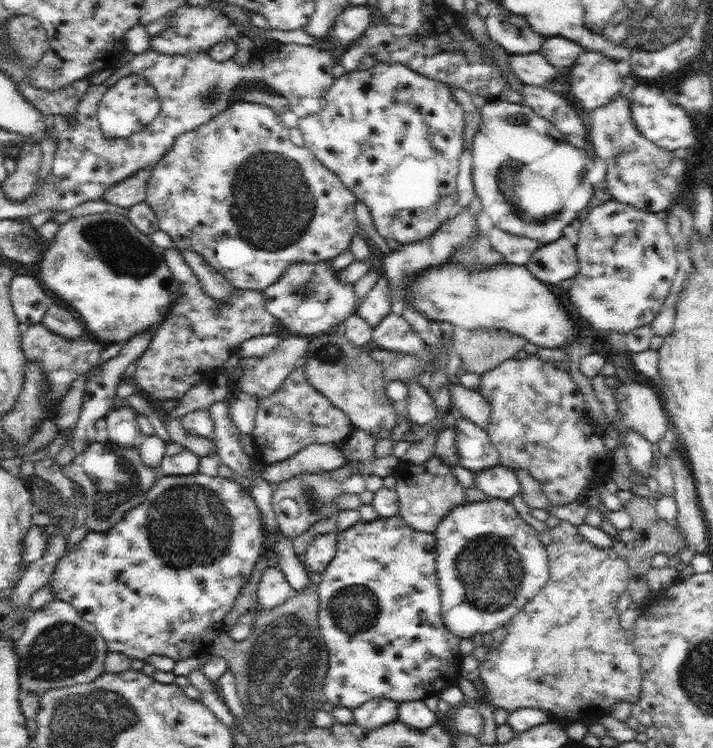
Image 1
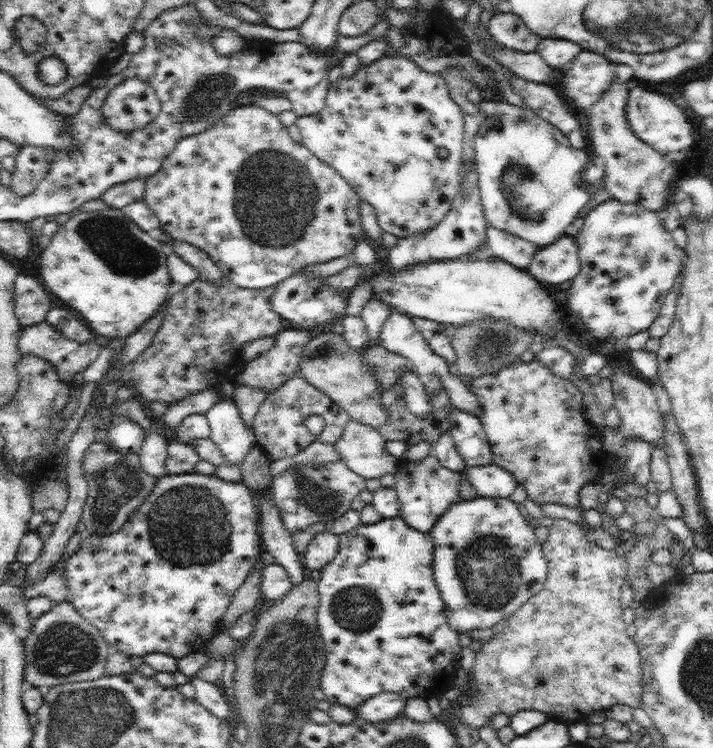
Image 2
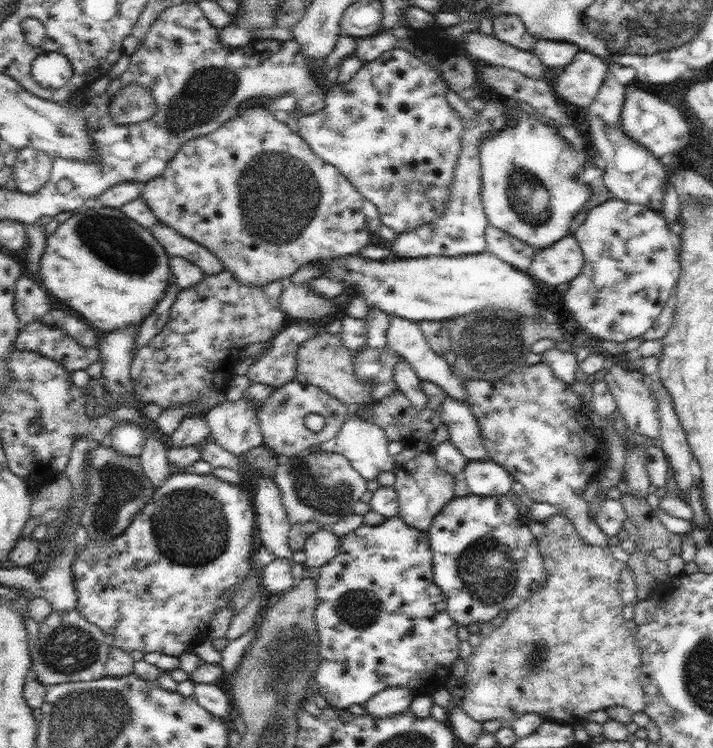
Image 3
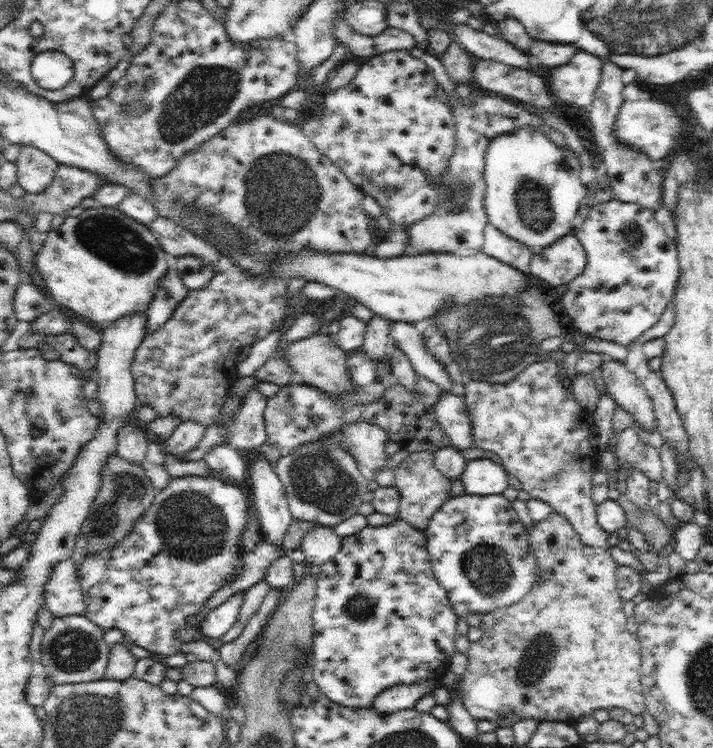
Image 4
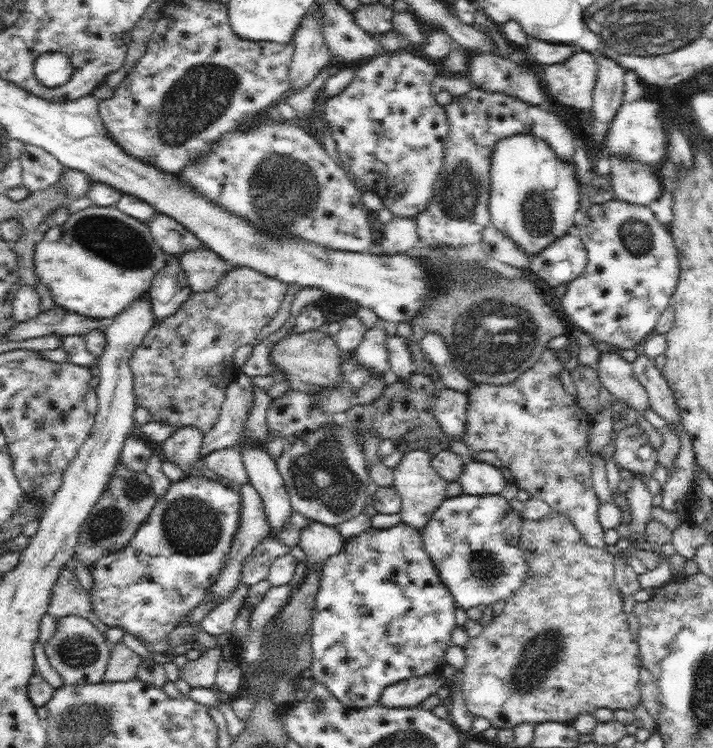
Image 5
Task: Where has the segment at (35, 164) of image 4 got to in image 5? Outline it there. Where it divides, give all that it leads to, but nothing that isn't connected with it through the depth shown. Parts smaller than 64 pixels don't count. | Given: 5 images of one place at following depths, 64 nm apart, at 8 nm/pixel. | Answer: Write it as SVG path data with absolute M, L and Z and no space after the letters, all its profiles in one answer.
M27 144L21 156L23 164L23 186L31 190L31 194L39 190L49 190L59 184L63 172L67 170L51 152L41 146Z

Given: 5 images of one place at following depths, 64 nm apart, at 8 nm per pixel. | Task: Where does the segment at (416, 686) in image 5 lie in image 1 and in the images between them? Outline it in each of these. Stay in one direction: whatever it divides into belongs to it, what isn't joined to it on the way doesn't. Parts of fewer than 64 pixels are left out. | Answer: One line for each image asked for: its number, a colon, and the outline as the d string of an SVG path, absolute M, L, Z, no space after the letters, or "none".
1: M369 700L357 708L351 708L353 724L357 724L365 730L381 728L381 726L397 720L397 706L399 704L391 702L391 700Z
2: M379 692L377 696L365 700L359 708L355 716L361 716L363 720L367 720L367 724L379 724L379 722L389 722L397 716L401 716L403 708L405 708L405 698L401 698L399 694L383 694Z
3: M387 688L377 692L367 704L365 712L373 718L391 718L397 712L409 710L409 704L415 700L415 694L407 688Z
4: M419 682L419 684L407 684L407 686L391 686L385 688L383 692L379 692L377 698L373 698L373 710L377 710L379 714L393 714L399 710L415 710L415 702L431 696L431 692L435 688L439 688L441 684L433 684L433 682Z

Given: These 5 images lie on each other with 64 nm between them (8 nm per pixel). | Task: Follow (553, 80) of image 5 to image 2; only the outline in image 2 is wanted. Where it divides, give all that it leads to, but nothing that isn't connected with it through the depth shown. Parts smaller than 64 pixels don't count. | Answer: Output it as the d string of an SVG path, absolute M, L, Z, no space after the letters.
M581 50L565 70L559 82L559 94L587 110L601 102L601 96L611 88L613 80L617 80L613 64L605 60L603 52Z

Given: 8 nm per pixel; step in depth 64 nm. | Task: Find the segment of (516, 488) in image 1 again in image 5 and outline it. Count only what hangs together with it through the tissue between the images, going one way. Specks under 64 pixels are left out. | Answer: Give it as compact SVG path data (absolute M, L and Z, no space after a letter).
M473 460L465 462L465 468L457 482L461 484L463 494L471 494L471 496L499 494L507 484L499 468L485 462L473 462Z

